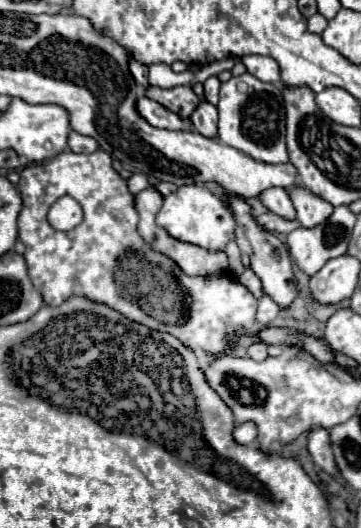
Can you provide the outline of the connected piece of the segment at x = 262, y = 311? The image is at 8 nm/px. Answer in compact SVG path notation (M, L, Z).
M267 293L261 295L259 299L259 309L257 309L257 321L261 325L271 323L279 313L279 305L275 305L275 301L271 301L271 297L267 297Z

